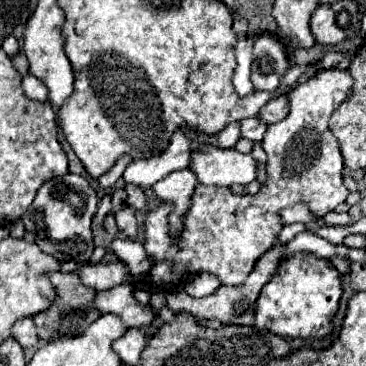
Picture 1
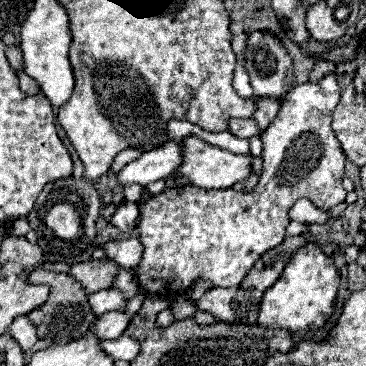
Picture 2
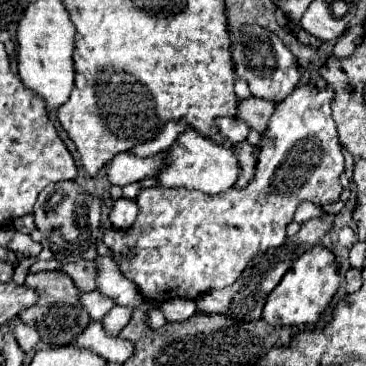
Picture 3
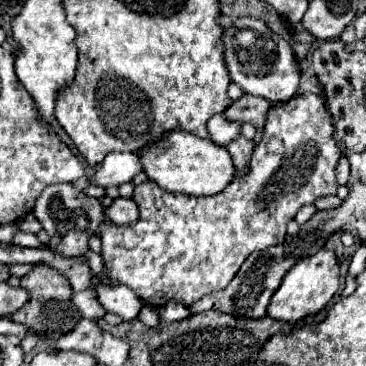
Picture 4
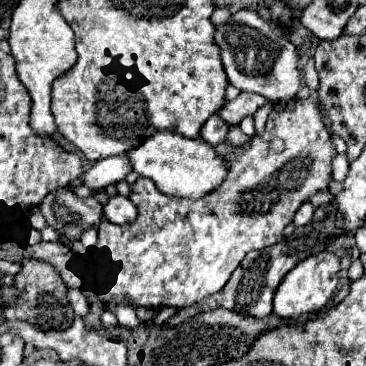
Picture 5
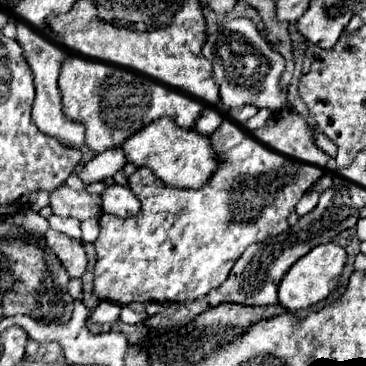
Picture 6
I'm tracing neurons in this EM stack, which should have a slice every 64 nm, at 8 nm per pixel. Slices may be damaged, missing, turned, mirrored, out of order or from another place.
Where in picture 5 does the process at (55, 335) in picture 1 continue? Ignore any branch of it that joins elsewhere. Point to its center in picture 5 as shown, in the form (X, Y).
(42, 301)

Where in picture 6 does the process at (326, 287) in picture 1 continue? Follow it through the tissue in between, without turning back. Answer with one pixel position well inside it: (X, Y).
(315, 277)

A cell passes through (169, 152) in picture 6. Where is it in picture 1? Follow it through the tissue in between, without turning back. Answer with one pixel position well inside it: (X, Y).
(215, 167)

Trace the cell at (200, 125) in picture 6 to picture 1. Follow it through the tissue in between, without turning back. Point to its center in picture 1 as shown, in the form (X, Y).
(251, 129)

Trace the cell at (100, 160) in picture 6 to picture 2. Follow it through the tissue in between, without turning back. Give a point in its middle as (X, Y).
(157, 165)

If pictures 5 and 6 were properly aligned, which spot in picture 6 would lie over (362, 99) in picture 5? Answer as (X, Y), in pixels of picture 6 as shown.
(358, 107)

